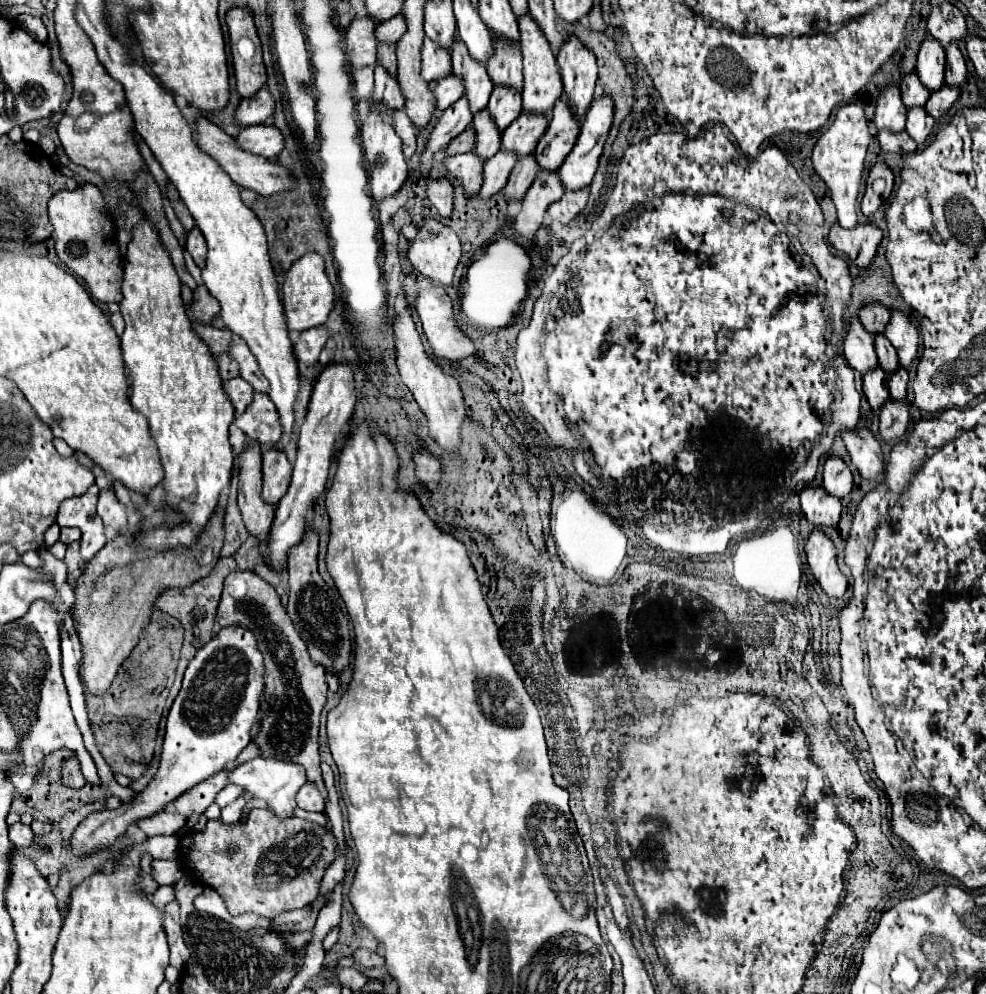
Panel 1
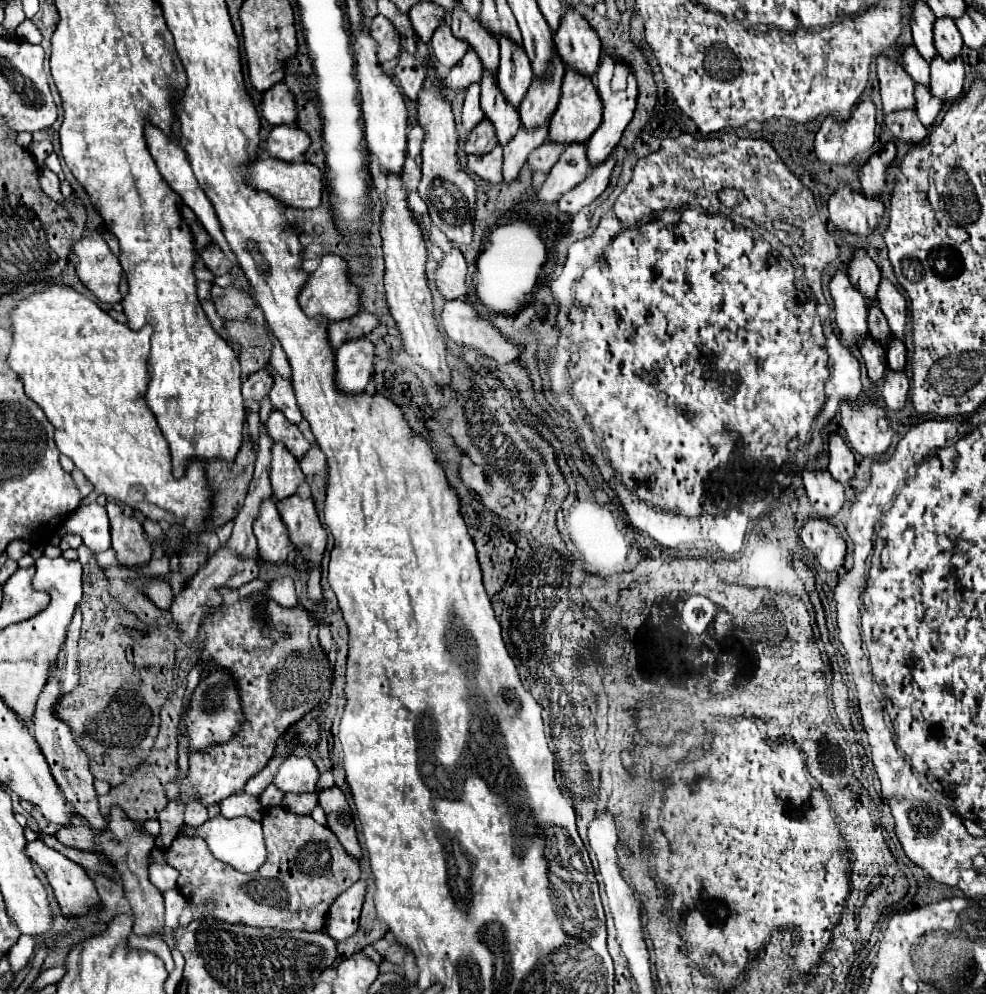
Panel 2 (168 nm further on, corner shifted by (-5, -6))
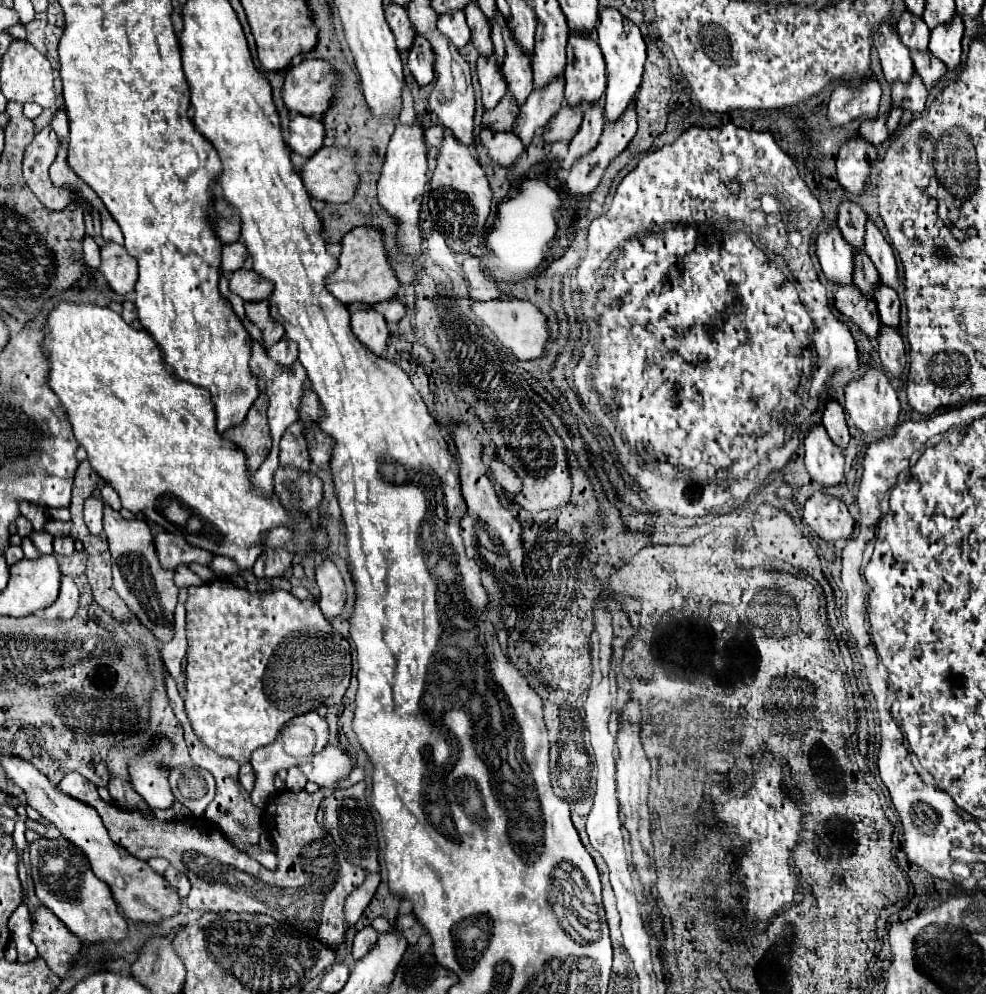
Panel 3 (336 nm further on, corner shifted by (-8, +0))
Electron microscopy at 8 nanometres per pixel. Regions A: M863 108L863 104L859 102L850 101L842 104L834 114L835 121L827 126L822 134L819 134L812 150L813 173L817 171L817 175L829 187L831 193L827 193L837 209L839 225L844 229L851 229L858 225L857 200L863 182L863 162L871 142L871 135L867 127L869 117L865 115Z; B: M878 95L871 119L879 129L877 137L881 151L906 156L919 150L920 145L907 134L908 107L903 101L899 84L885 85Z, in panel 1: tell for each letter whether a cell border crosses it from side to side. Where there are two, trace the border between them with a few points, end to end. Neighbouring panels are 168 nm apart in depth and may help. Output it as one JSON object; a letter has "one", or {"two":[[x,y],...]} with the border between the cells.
{"A":"one","B":{"two":[[879,130],[885,127],[891,131],[905,130]]}}

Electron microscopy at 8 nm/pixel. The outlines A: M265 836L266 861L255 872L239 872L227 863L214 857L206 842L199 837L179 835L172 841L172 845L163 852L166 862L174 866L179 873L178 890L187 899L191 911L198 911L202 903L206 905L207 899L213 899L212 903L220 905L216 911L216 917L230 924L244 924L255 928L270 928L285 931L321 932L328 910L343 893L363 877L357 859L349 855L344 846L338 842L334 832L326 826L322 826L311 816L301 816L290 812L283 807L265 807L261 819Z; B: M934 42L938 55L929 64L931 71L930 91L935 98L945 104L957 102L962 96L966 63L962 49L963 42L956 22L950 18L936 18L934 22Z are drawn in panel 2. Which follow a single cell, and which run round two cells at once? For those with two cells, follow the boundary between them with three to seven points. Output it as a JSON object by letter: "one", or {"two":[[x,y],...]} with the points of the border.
{"A":"one","B":{"two":[[938,55],[946,61],[954,61],[959,56],[962,57]]}}

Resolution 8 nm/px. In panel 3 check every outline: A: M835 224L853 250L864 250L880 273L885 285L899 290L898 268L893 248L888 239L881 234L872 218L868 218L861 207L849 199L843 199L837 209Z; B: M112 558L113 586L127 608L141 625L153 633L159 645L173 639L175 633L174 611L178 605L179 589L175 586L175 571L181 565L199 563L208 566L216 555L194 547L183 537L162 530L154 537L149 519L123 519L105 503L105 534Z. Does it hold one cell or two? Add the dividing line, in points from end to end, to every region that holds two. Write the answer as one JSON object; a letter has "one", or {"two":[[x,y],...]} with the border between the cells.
{"A":{"two":[[867,217],[864,223],[864,249]]},"B":{"two":[[154,537],[153,541],[158,562],[165,569],[172,569],[174,571]]}}

